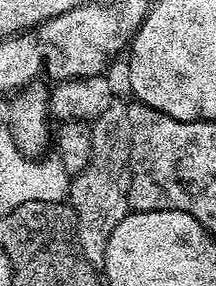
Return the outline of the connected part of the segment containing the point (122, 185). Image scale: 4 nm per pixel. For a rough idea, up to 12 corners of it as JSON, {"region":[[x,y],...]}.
{"region":[[128,103],[90,123],[89,164],[69,182],[85,260],[105,264],[129,213]]}

